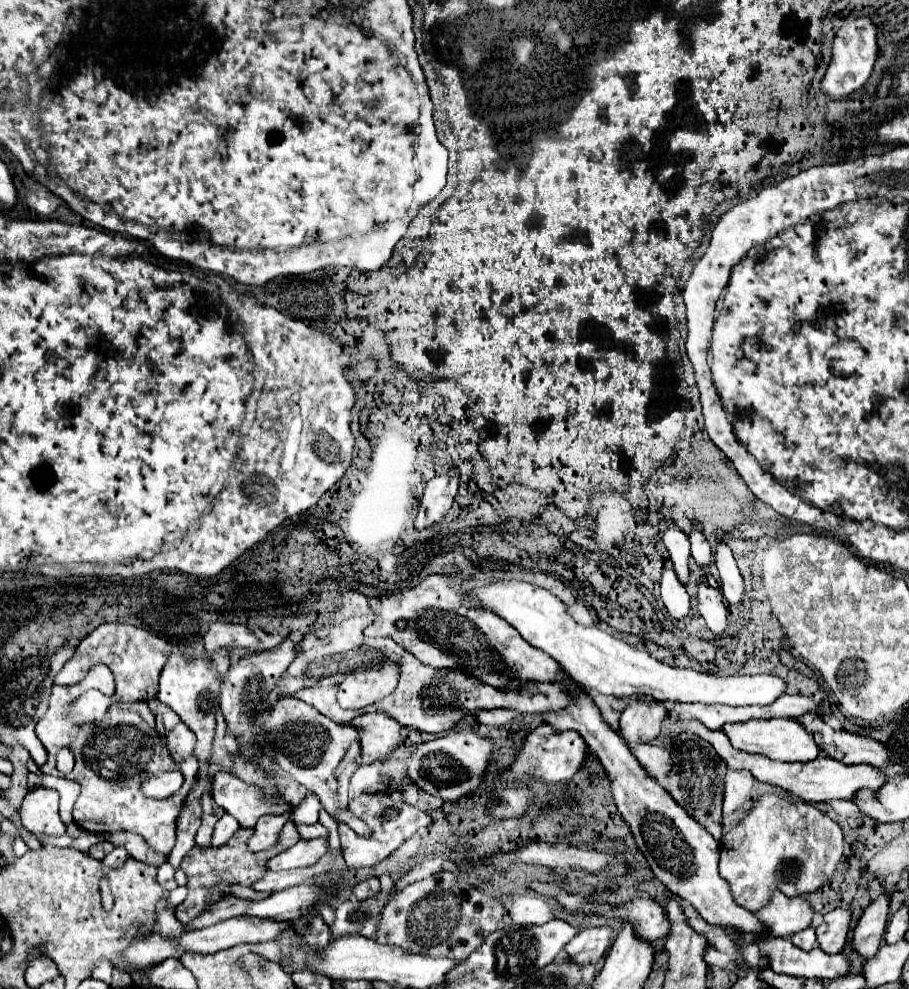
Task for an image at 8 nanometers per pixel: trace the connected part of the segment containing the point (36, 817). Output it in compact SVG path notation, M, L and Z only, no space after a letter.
M51 788L29 790L21 806L21 822L33 834L61 836L65 824L59 818L59 794Z

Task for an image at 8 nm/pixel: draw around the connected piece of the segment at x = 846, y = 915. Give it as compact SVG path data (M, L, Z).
M835 908L835 910L827 912L823 916L823 924L815 930L819 946L829 954L843 952L843 948L847 944L849 924L851 924L851 910L849 908Z

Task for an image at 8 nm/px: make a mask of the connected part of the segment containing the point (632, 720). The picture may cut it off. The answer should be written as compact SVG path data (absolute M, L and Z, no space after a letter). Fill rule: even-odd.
M637 696L621 714L623 738L631 744L651 742L659 736L661 720L667 716L665 704L649 700L649 696Z

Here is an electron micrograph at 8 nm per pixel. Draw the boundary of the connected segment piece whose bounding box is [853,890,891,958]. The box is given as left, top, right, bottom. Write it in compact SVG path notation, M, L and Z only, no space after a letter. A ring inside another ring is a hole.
M883 890L877 896L877 900L873 900L865 908L863 916L859 918L859 922L855 926L853 946L863 958L871 958L879 950L879 944L881 944L881 938L883 938L885 926L887 926L889 902L891 902L891 894L887 890Z

